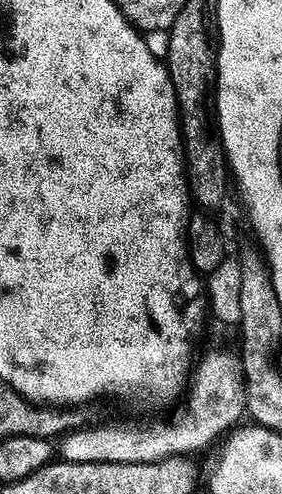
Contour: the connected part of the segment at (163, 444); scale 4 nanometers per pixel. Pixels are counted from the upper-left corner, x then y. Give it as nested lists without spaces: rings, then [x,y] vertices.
[[[210,350],[199,362],[197,359],[188,393],[181,406],[182,411],[171,422],[158,422],[155,426],[75,428],[61,435],[56,446],[57,453],[63,462],[116,464],[159,462],[164,458],[196,453],[194,451],[210,445],[218,437],[221,439],[243,421],[246,414],[246,377],[242,371],[241,357],[235,351],[233,354],[230,350]]]

